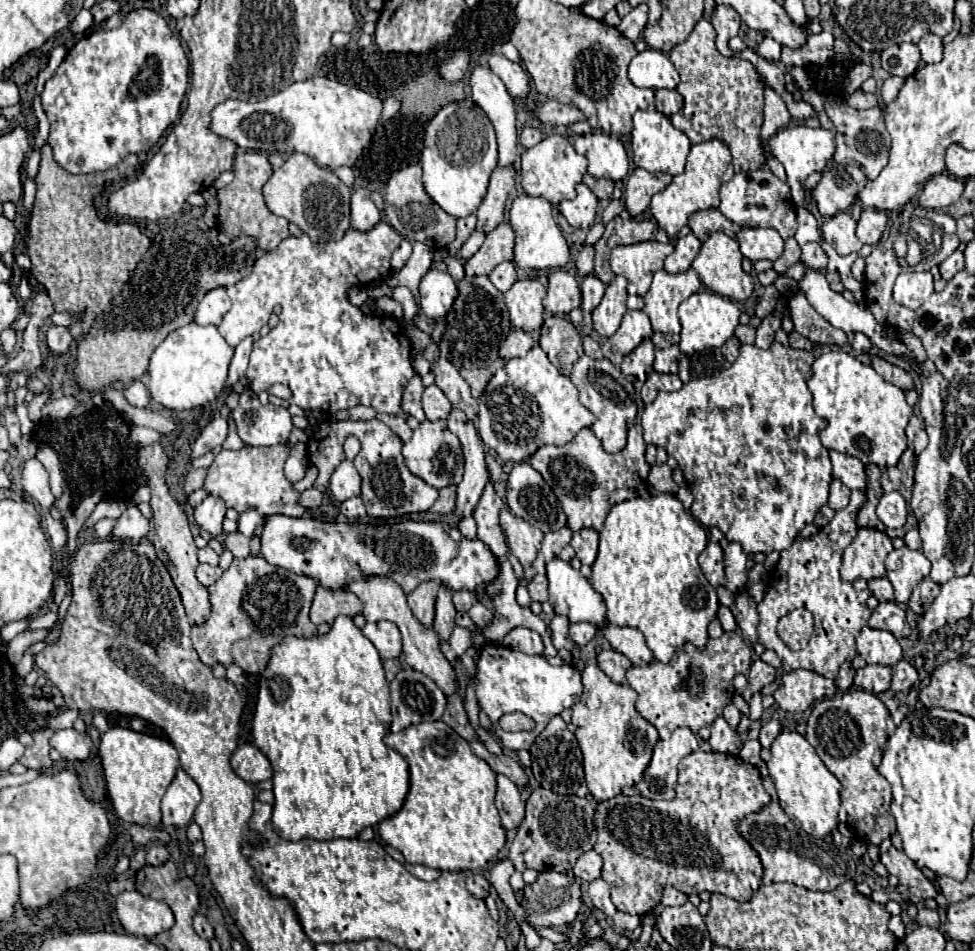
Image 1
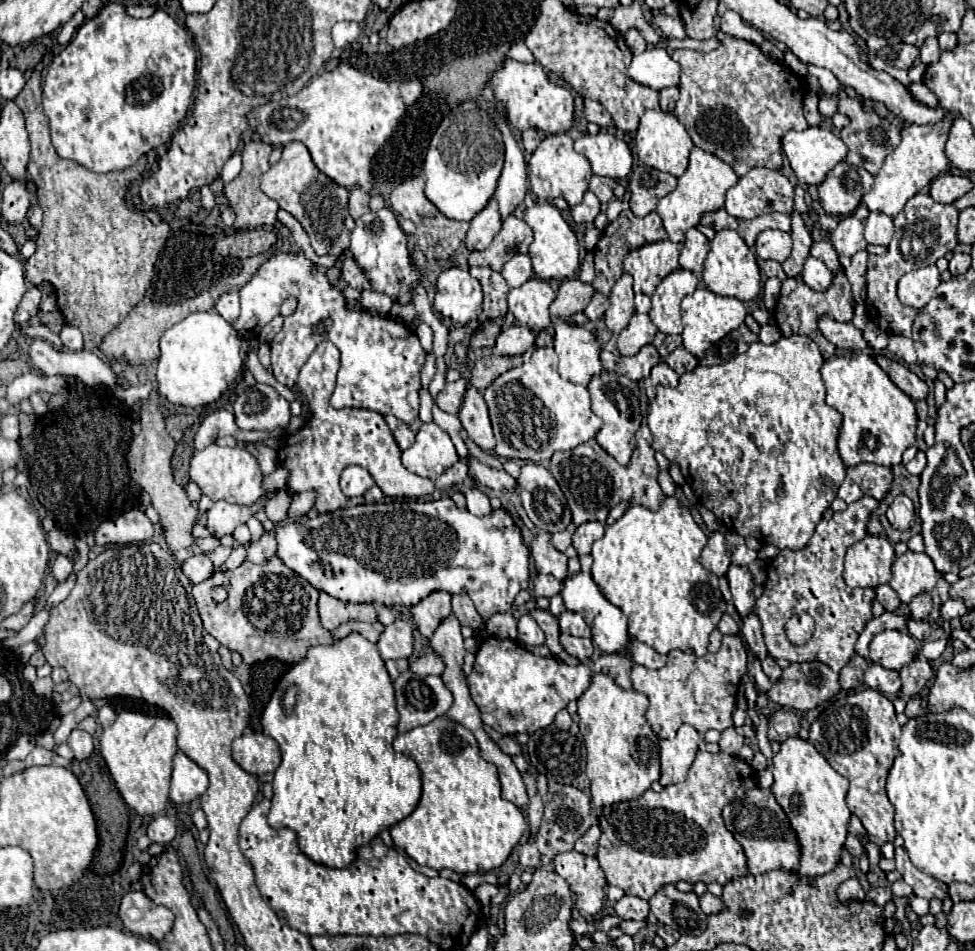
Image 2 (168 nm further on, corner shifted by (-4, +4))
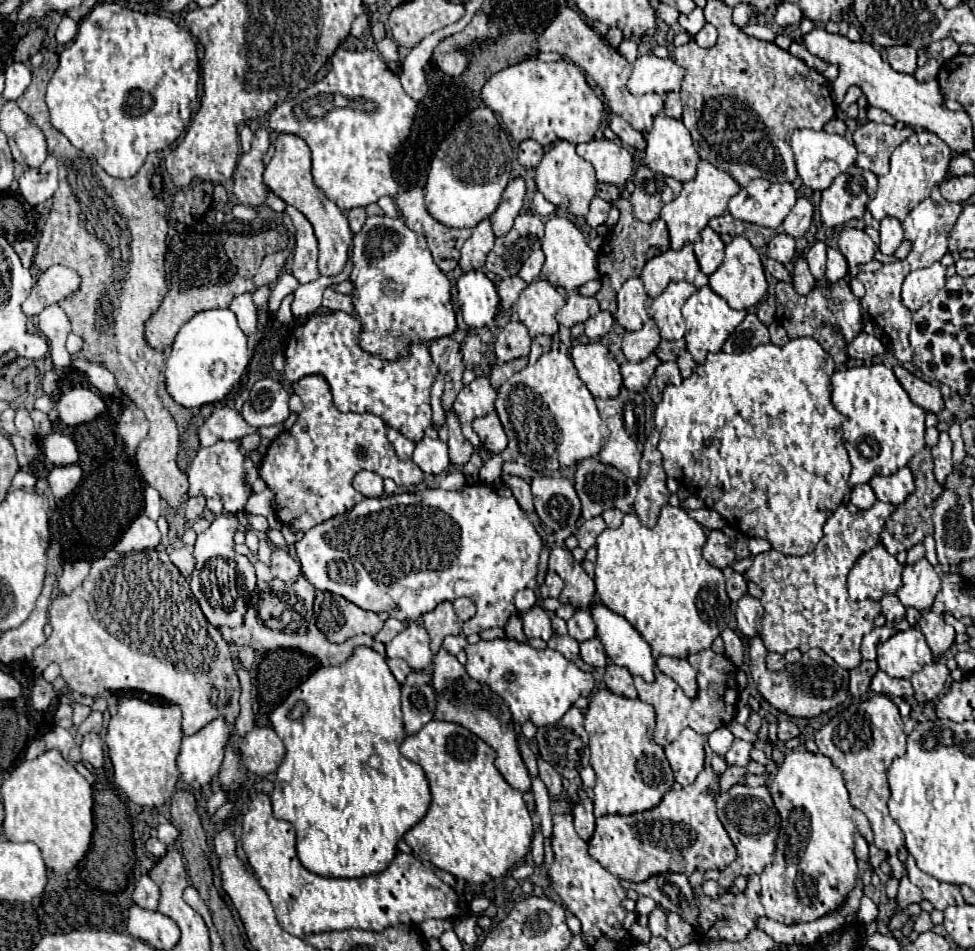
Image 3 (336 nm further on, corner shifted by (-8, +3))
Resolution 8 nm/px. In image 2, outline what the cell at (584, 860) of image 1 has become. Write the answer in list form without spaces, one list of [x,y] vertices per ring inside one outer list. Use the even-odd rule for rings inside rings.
[[[593,826],[589,828],[589,832],[585,836],[581,836],[577,842],[575,842],[575,850],[585,854],[585,856],[597,856],[597,844],[599,844],[599,826]]]

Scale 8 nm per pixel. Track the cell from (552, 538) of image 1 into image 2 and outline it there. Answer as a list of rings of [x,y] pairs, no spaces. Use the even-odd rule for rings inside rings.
[[[565,530],[565,532],[557,532],[557,534],[553,534],[551,542],[553,542],[553,546],[555,546],[559,552],[565,552],[567,546],[571,546],[571,534],[569,534],[567,530]]]

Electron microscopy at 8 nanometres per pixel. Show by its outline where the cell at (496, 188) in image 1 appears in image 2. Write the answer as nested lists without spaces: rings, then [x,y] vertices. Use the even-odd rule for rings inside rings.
[[[495,198],[489,200],[489,204],[471,220],[471,228],[467,232],[467,248],[469,250],[485,250],[495,234],[501,230],[501,214],[497,212]]]

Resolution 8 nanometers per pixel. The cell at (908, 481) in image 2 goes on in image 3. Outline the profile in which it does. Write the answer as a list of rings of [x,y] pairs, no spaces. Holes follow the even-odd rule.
[[[925,447],[921,453],[917,453],[917,455],[909,461],[909,467],[911,467],[911,471],[913,471],[913,475],[915,475],[915,485],[917,485],[917,489],[915,489],[915,493],[911,493],[911,495],[905,499],[905,503],[903,503],[903,505],[909,507],[911,515],[897,517],[897,511],[895,511],[895,515],[891,517],[891,521],[895,521],[895,523],[891,523],[891,527],[887,525],[889,533],[893,531],[893,539],[895,539],[895,541],[893,541],[895,545],[887,545],[887,549],[893,549],[893,551],[909,551],[913,545],[923,543],[923,539],[933,533],[933,519],[931,519],[933,501],[935,501],[937,497],[941,497],[941,485],[939,485],[939,483],[935,481],[935,477],[933,477],[933,457],[931,457],[931,451],[929,451],[927,447]]]

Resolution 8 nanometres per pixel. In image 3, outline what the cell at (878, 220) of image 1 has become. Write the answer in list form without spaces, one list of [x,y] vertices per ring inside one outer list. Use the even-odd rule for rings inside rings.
[[[885,217],[881,221],[881,243],[879,243],[879,251],[883,255],[895,255],[897,247],[901,245],[901,241],[905,239],[903,237],[903,227],[901,223],[895,219],[895,217]]]

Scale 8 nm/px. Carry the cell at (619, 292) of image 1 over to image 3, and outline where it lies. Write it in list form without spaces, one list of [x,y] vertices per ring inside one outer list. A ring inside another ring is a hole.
[[[631,277],[629,281],[625,281],[621,291],[617,293],[617,301],[619,301],[619,309],[615,313],[615,319],[627,331],[637,331],[649,320],[645,305],[647,293],[639,277]]]

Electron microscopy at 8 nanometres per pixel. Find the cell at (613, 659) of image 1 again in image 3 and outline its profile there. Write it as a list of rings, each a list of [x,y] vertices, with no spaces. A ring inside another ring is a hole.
[[[609,665],[607,673],[605,673],[605,683],[611,693],[623,695],[627,699],[637,699],[637,691],[633,687],[633,677],[625,667]]]

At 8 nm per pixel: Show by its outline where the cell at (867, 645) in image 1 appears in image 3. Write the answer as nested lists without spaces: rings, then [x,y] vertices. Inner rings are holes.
[[[913,627],[895,633],[889,641],[877,647],[879,669],[895,679],[911,679],[913,673],[921,671],[931,661],[931,649],[923,633]]]

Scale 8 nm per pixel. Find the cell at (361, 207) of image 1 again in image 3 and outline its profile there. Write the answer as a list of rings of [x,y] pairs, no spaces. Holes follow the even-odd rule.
[[[387,215],[367,217],[363,229],[353,237],[351,263],[353,263],[349,275],[349,281],[353,283],[351,299],[355,305],[355,319],[361,323],[359,345],[367,353],[373,353],[375,357],[387,361],[397,361],[397,357],[405,357],[405,353],[409,353],[409,345],[435,341],[457,331],[457,317],[451,303],[451,283],[435,263],[427,247],[425,235],[411,231],[401,217],[397,219],[391,219]]]

